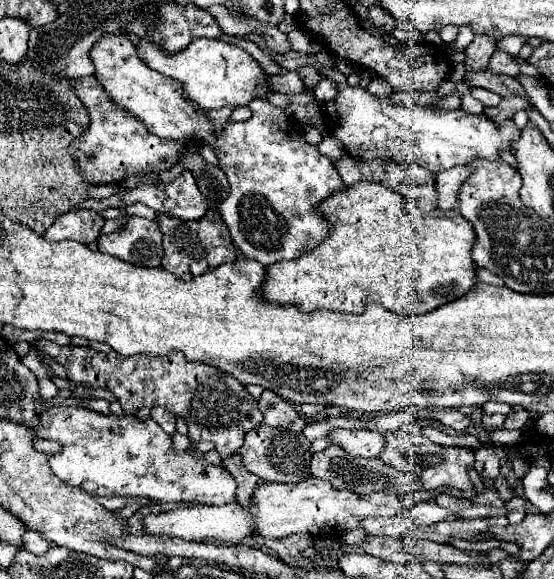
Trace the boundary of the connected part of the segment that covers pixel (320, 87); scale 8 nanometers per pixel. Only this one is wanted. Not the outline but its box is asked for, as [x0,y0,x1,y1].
[315,78,337,102]

